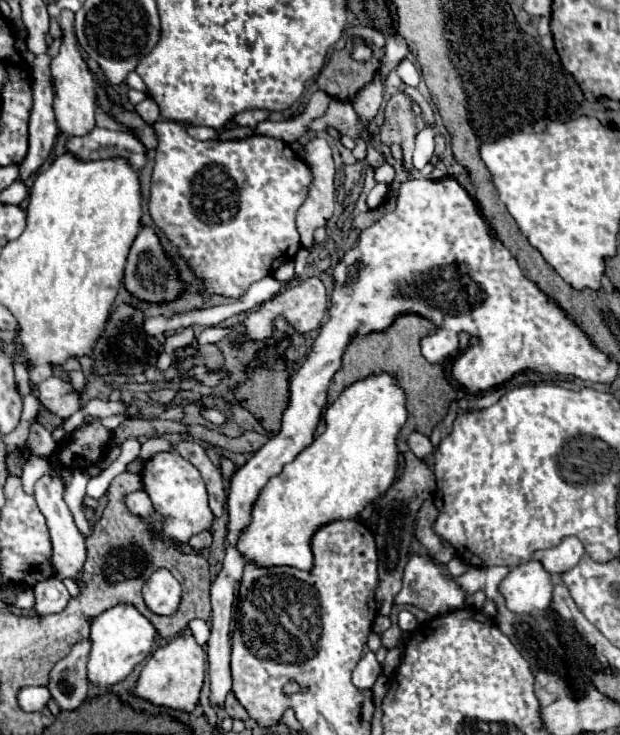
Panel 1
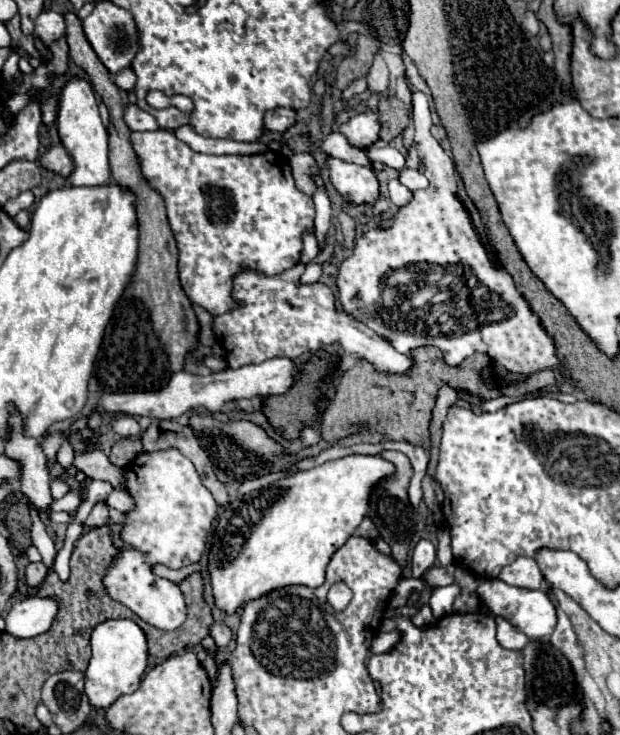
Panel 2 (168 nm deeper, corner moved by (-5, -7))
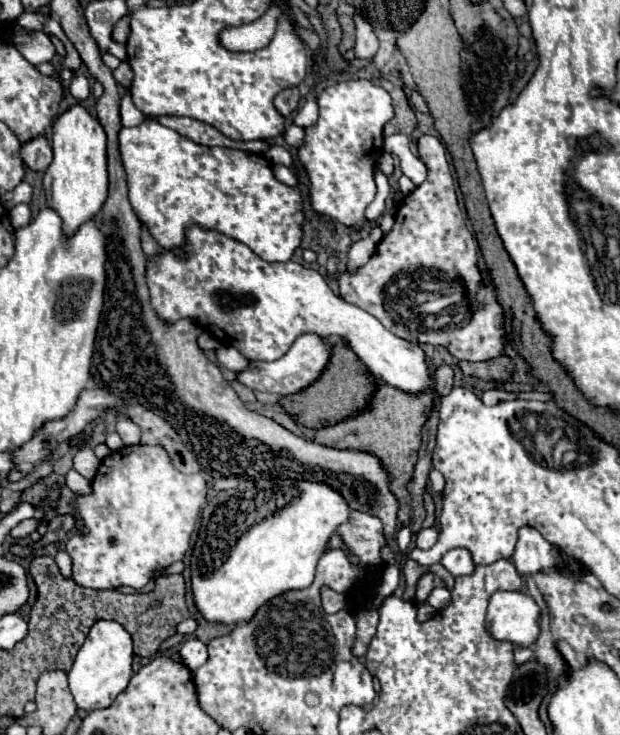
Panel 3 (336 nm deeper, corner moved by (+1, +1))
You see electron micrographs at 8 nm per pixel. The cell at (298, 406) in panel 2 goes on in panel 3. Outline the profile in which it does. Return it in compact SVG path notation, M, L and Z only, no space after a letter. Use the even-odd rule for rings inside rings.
M340 340L332 350L332 362L328 364L328 370L324 370L324 374L320 376L320 382L316 382L308 390L302 390L300 394L294 394L292 398L282 398L280 404L288 414L296 418L298 424L320 430L324 426L344 422L346 418L358 416L360 412L368 410L374 392L376 392L374 374L360 362L360 358L352 352L348 342ZM354 374L356 374L356 394L354 394Z

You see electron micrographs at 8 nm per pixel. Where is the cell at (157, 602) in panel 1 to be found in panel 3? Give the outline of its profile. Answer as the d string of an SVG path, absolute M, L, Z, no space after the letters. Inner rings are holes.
M124 446L106 456L92 480L90 494L76 494L72 500L74 516L84 522L86 532L76 534L66 542L66 552L72 558L74 582L82 588L108 590L118 586L144 588L154 570L168 568L184 558L192 530L206 502L206 480L200 474L182 474L168 462L168 452L162 446Z

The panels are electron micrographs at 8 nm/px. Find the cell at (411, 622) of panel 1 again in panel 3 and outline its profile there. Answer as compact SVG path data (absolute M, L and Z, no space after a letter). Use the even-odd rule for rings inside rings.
M434 588L430 598L428 598L428 604L436 610L442 610L444 606L448 606L450 602L450 590L448 588Z

